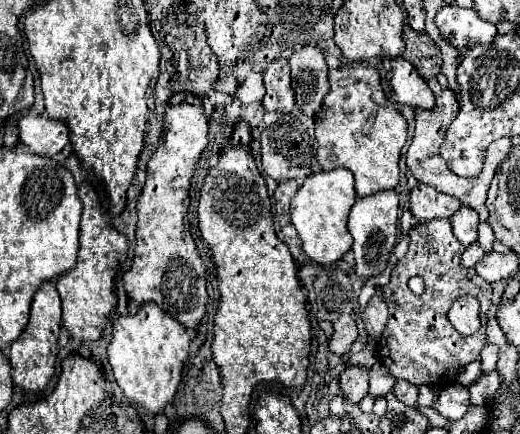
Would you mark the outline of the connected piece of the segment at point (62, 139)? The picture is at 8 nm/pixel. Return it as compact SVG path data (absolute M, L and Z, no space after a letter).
M23 115L19 119L19 141L33 153L53 157L69 143L69 129L61 121L53 121L47 115Z

